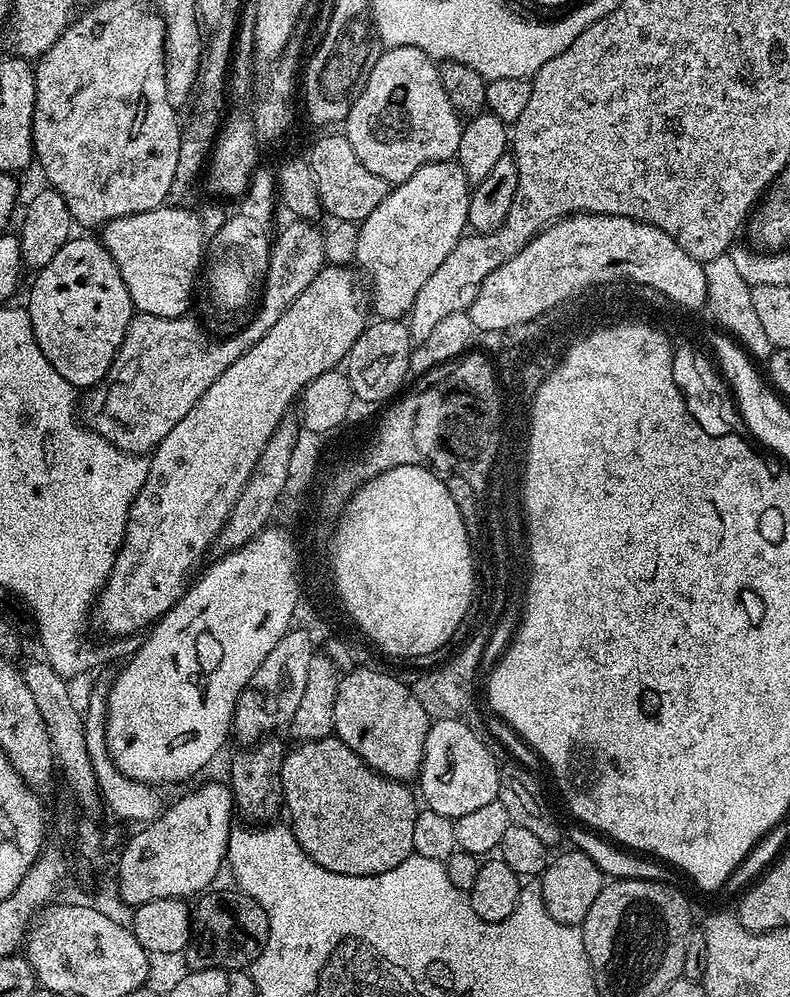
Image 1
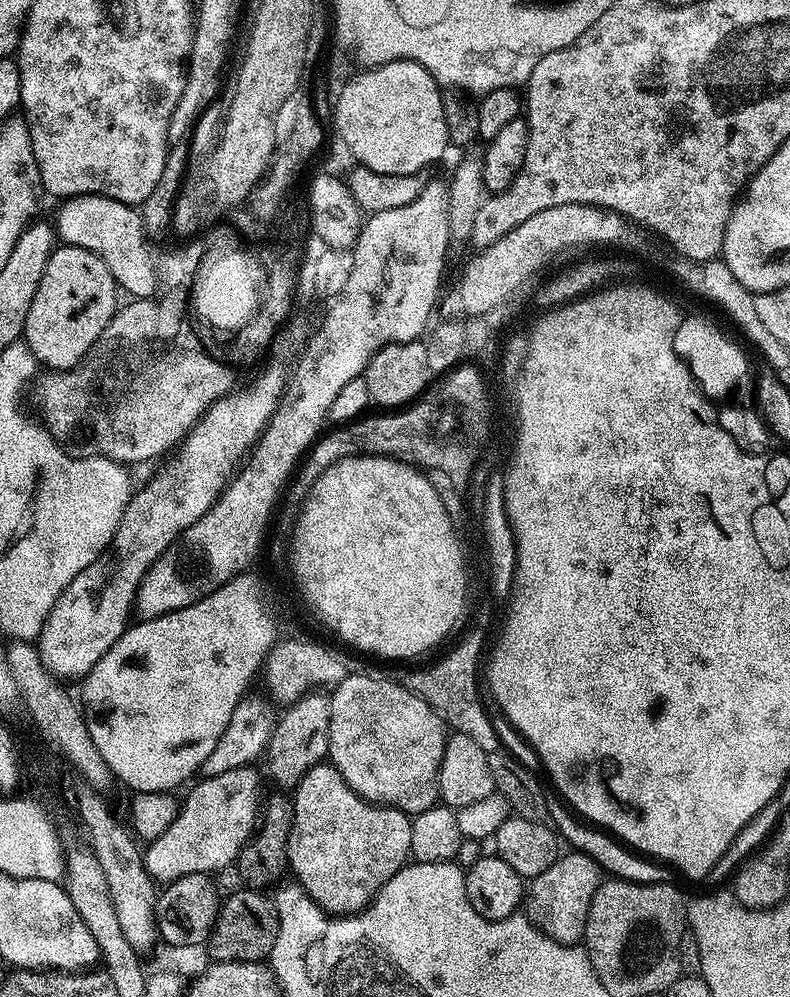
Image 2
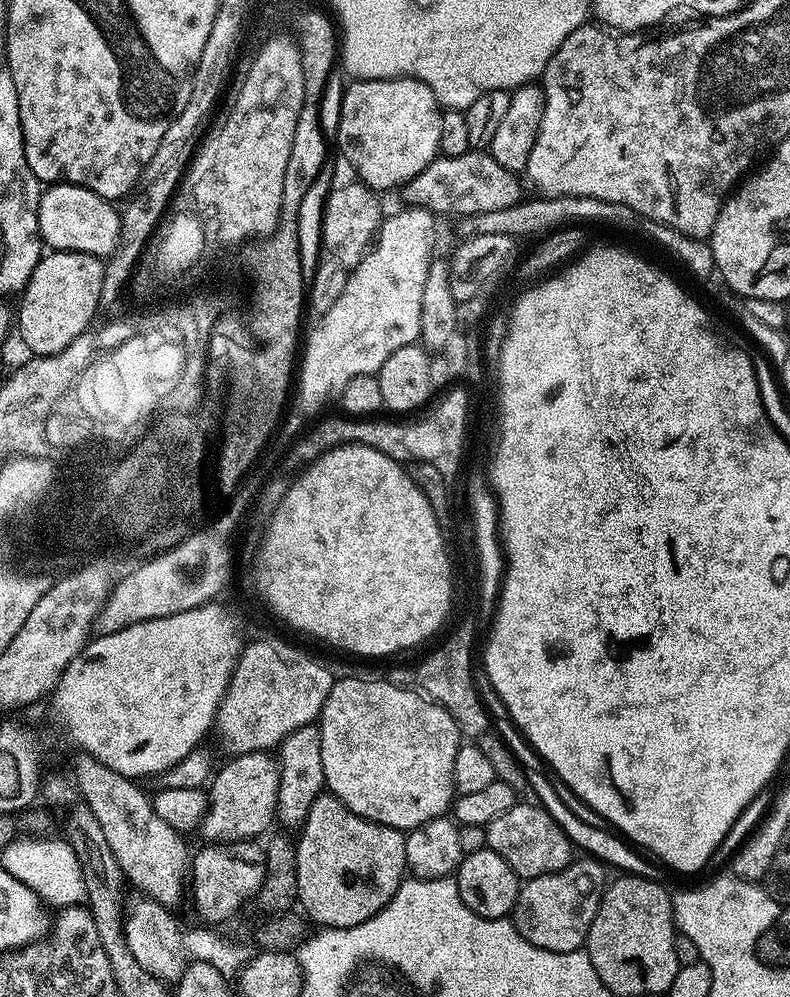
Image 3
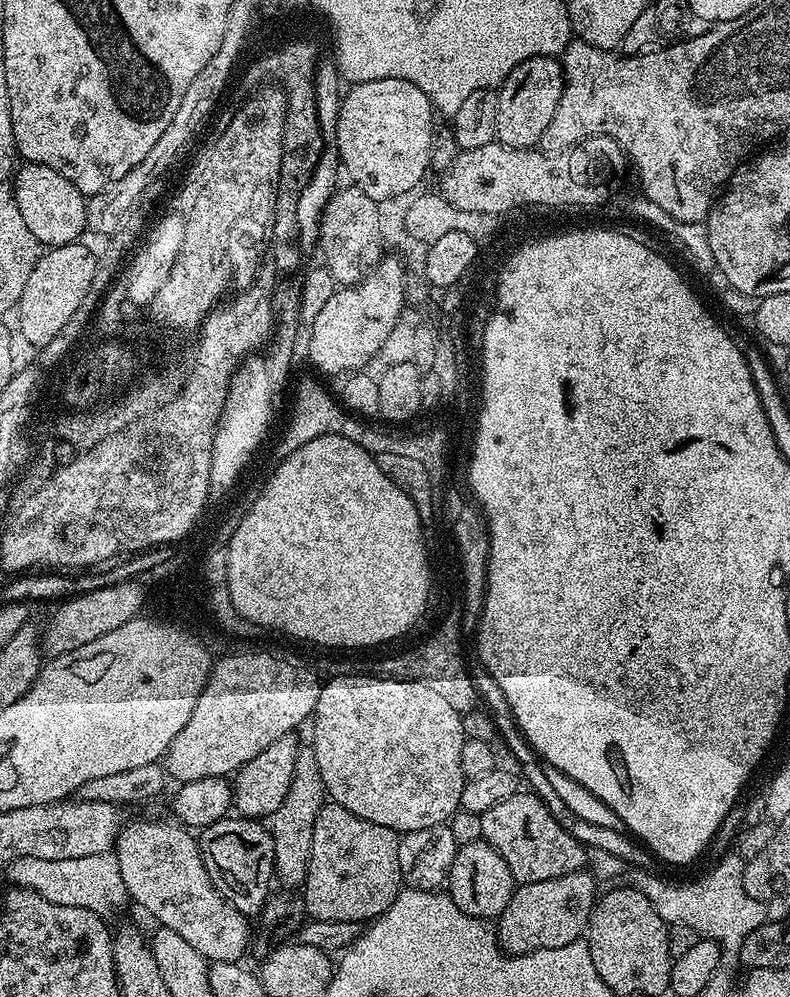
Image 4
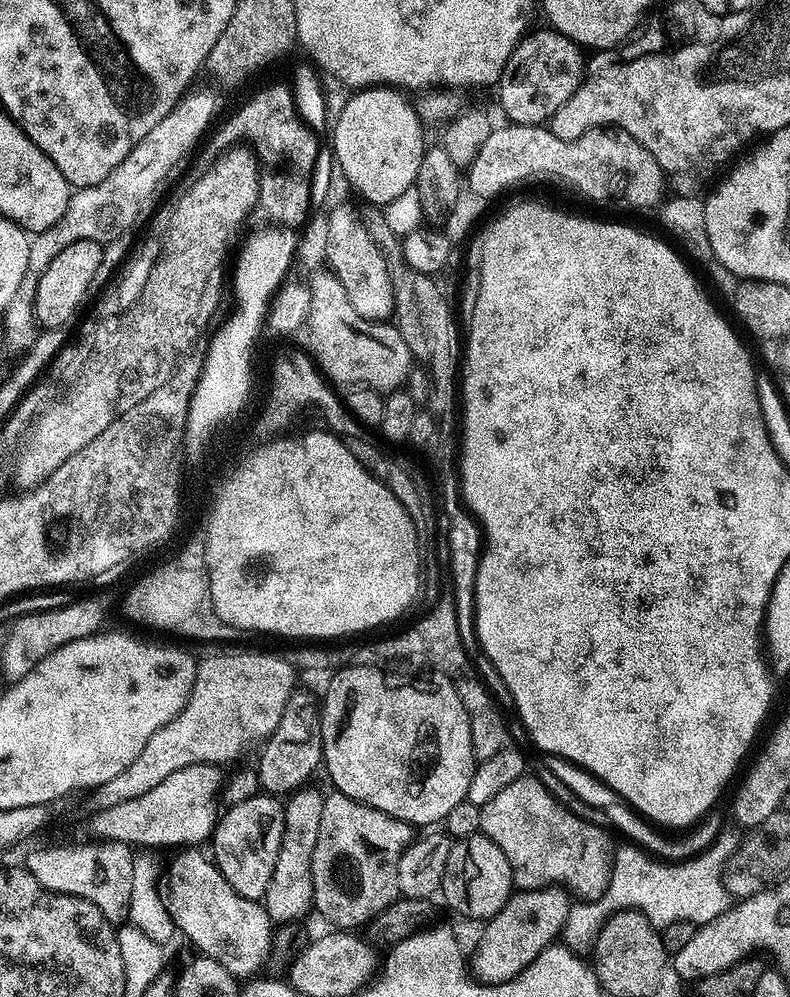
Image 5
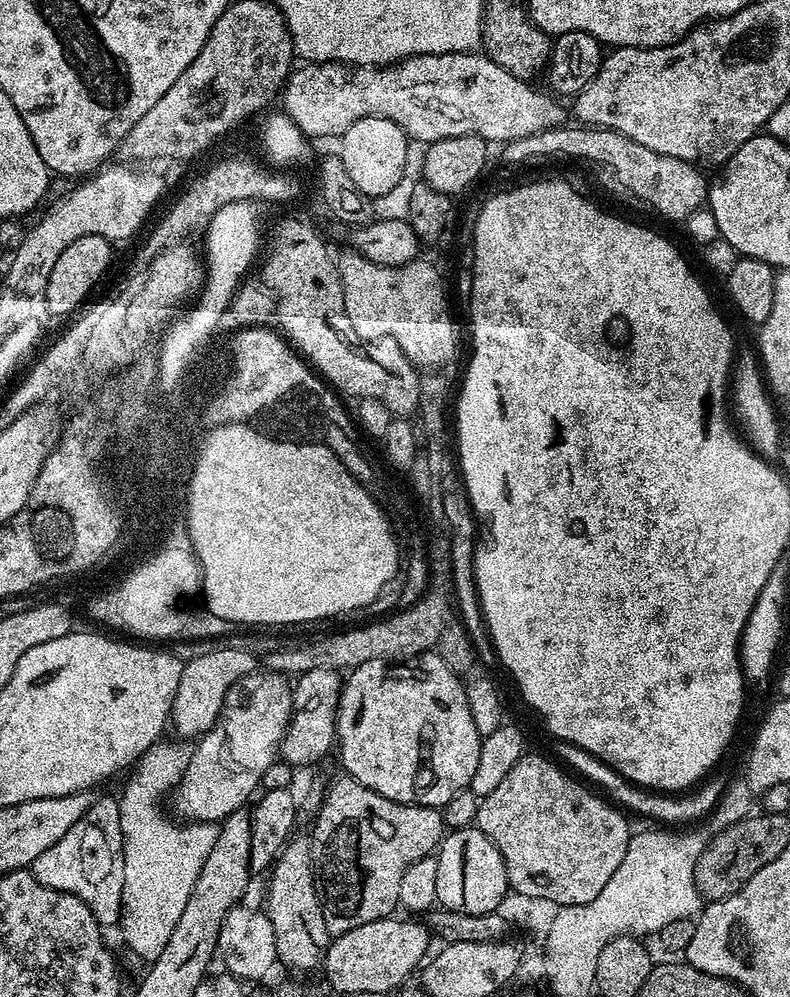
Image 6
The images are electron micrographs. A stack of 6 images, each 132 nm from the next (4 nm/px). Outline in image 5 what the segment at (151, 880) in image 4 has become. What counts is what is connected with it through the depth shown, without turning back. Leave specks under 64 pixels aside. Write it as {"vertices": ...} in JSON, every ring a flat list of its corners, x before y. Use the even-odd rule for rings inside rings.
{"vertices":[[180,850,175,853,176,858,172,862,172,869,167,869,166,872,166,884,168,880,168,890,166,888,166,903,168,907,169,914,174,918,175,927,185,932,188,935,188,940,197,949,197,953,214,958,214,962,218,962,223,966,228,972,232,973,233,976,237,978,252,978,257,975,256,972,259,968,263,969,265,967,268,951,272,949,272,934,274,931,274,925,268,916,268,911,263,906,263,903,259,900,251,900,250,898,242,898,242,894,238,894,238,890,234,890,234,886,230,886,230,882,226,882,226,878,220,873,219,868,216,867,215,863,207,855,206,857,200,853,200,850]]}

